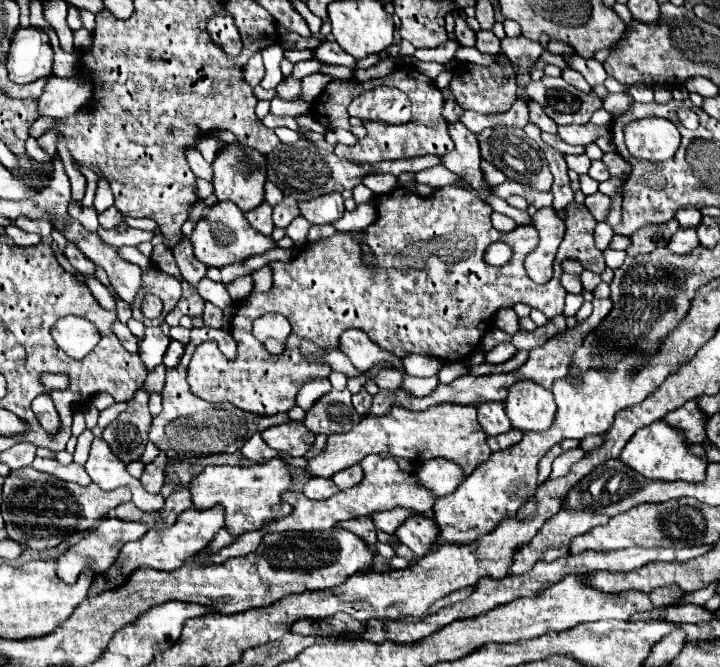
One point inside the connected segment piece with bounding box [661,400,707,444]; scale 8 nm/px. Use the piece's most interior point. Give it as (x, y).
(689, 420)

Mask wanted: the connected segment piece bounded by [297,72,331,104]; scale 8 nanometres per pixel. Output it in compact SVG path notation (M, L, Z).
M321 72L311 74L311 76L305 76L305 78L301 80L301 94L299 94L297 98L311 104L311 102L321 94L321 90L323 90L329 82L331 82L331 76L321 74Z

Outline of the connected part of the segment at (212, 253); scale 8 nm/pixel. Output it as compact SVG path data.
M217 202L211 206L209 214L199 220L193 228L193 254L199 262L207 266L227 266L235 262L243 262L245 258L251 258L255 254L263 254L271 248L275 248L277 242L271 236L265 236L249 226L243 212L233 202Z

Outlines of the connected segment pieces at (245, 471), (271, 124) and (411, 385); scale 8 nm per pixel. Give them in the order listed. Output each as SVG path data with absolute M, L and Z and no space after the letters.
M273 458L265 464L253 468L241 466L205 466L201 474L193 478L193 486L189 484L195 508L211 508L221 504L225 508L225 526L231 534L239 536L249 530L259 530L265 526L267 518L285 518L293 508L281 500L281 494L291 490L293 476L289 464L283 458Z
M271 113L267 114L265 118L263 118L263 124L267 126L267 128L275 129L277 127L286 127L292 130L299 130L298 124L295 124L295 120L293 118L279 118L279 116L275 116Z
M407 376L403 382L403 388L409 390L415 396L425 396L431 394L439 384L439 376L429 376L429 378L415 378L415 376Z

